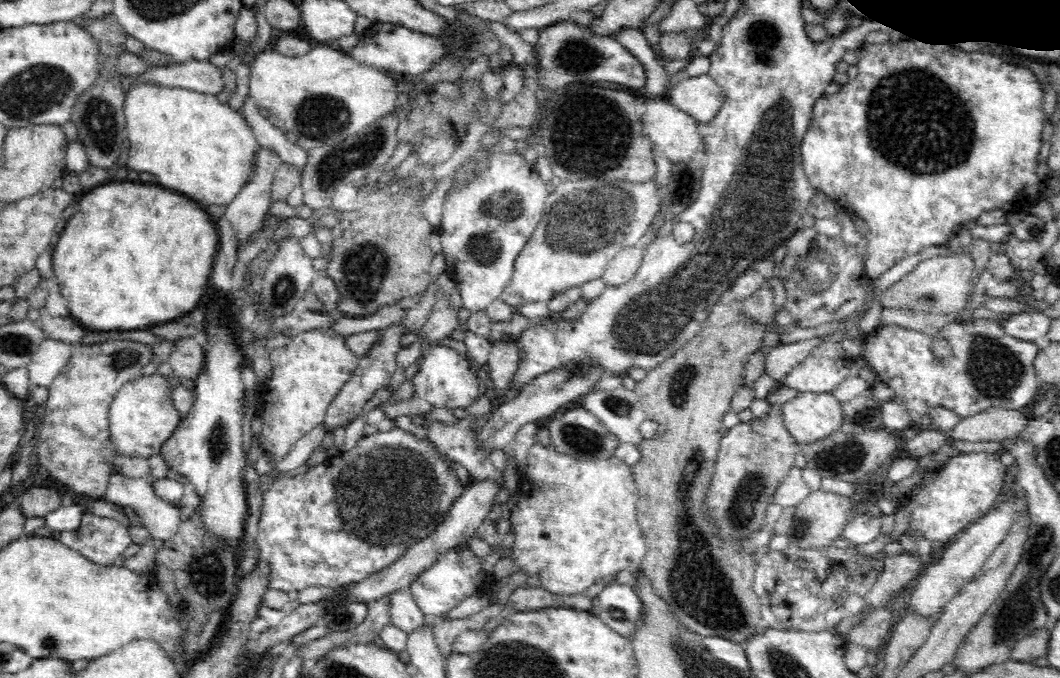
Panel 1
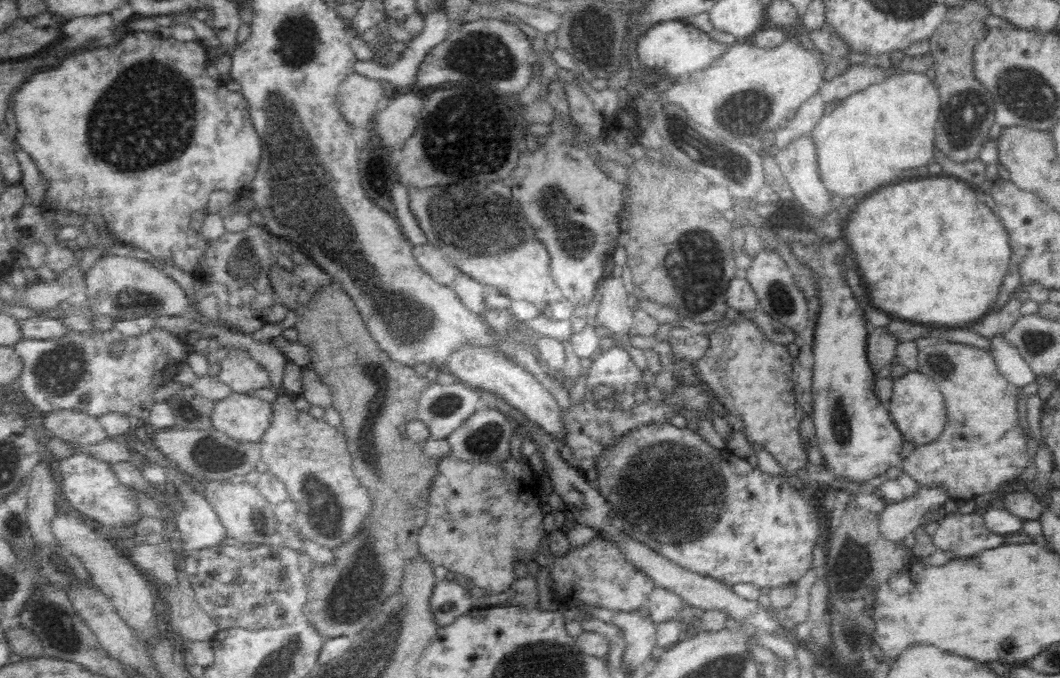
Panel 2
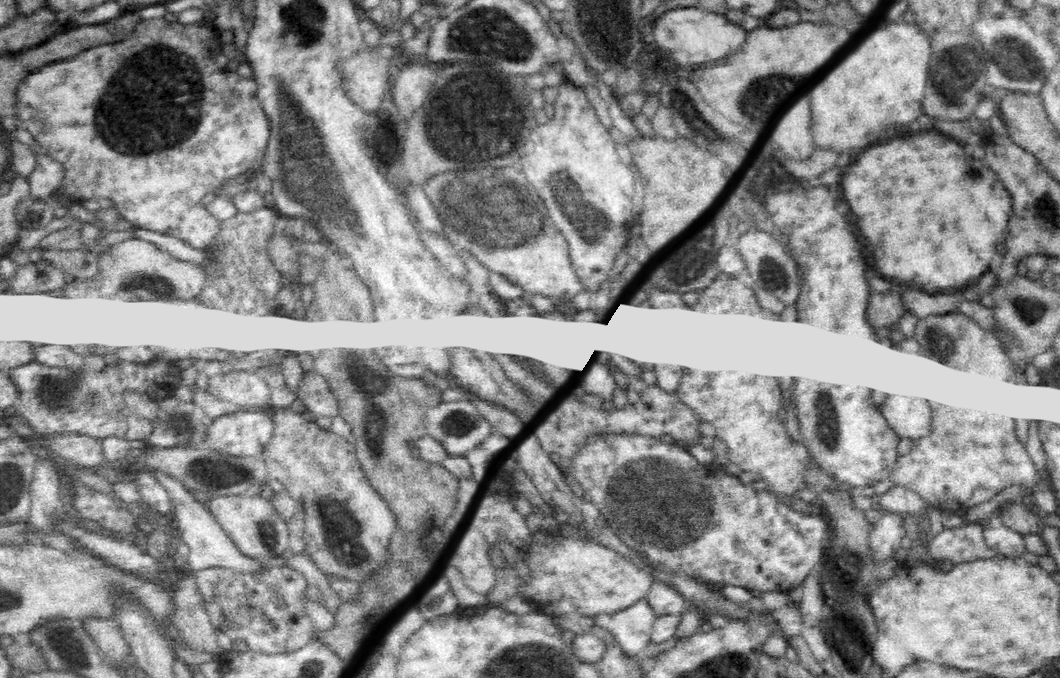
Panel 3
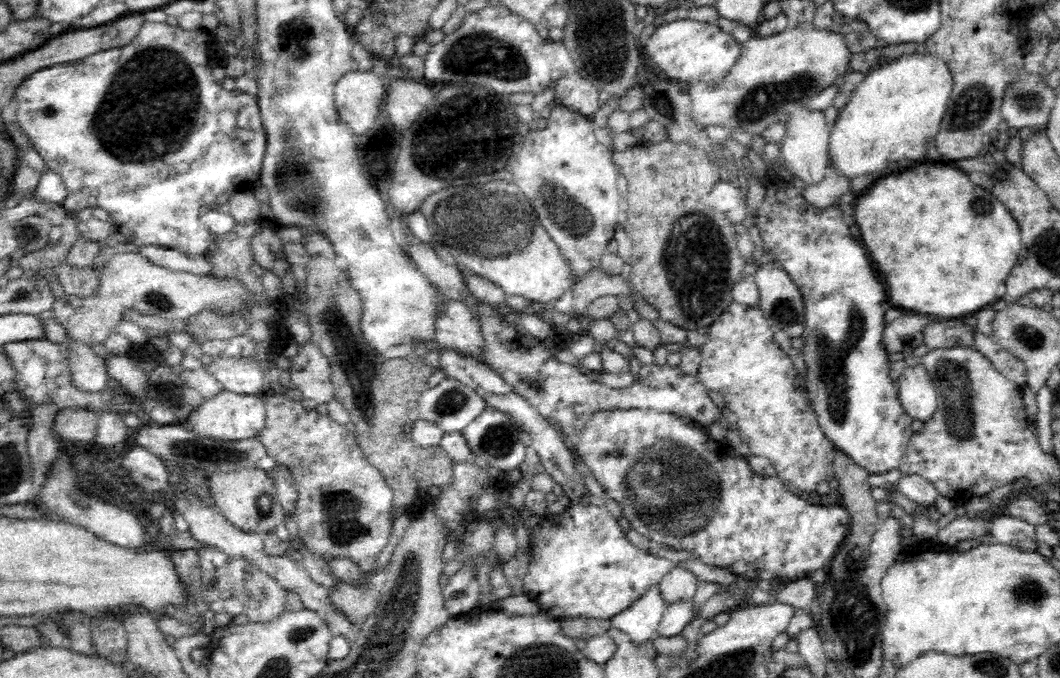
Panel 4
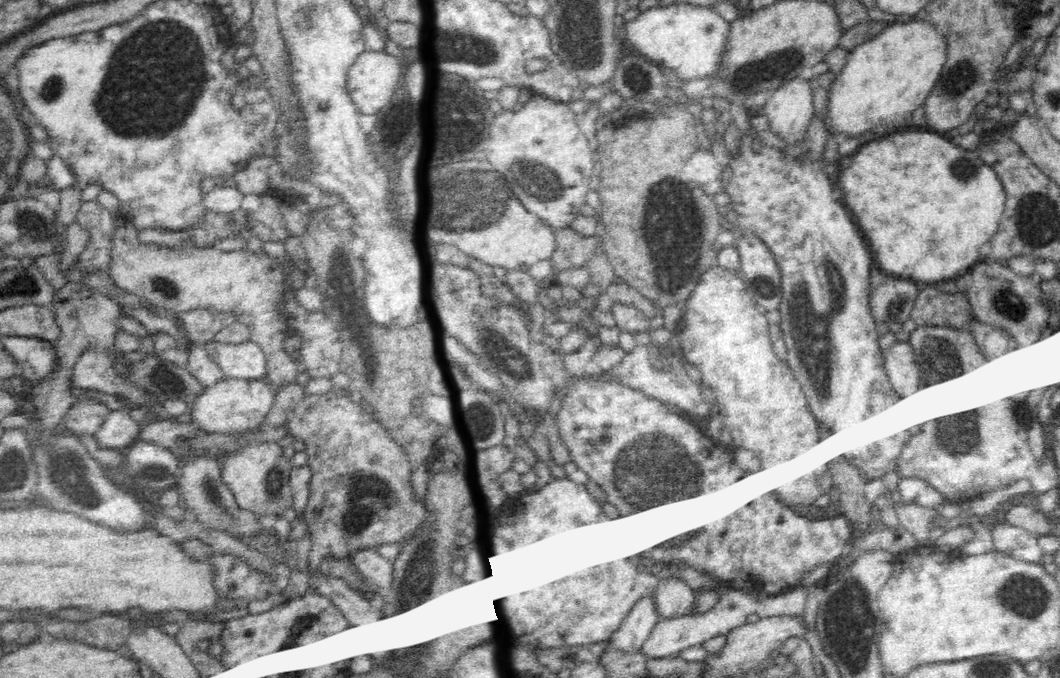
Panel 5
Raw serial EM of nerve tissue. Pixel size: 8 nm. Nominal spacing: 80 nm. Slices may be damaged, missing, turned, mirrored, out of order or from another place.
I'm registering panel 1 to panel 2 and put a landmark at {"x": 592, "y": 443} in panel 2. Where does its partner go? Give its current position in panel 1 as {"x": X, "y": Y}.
{"x": 467, "y": 443}

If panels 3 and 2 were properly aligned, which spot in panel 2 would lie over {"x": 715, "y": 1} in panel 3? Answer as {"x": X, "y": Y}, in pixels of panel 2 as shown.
{"x": 705, "y": 15}

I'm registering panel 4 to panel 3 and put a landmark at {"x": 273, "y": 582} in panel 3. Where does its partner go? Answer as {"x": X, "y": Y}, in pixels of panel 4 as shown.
{"x": 263, "y": 558}

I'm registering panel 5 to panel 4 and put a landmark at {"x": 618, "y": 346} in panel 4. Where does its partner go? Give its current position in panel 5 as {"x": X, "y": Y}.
{"x": 597, "y": 321}

